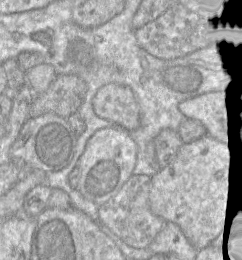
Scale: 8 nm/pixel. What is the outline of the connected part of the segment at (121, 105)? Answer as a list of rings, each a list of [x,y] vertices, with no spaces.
[[[109,83],[101,87],[93,98],[96,115],[133,131],[140,126],[140,106],[128,86]]]

